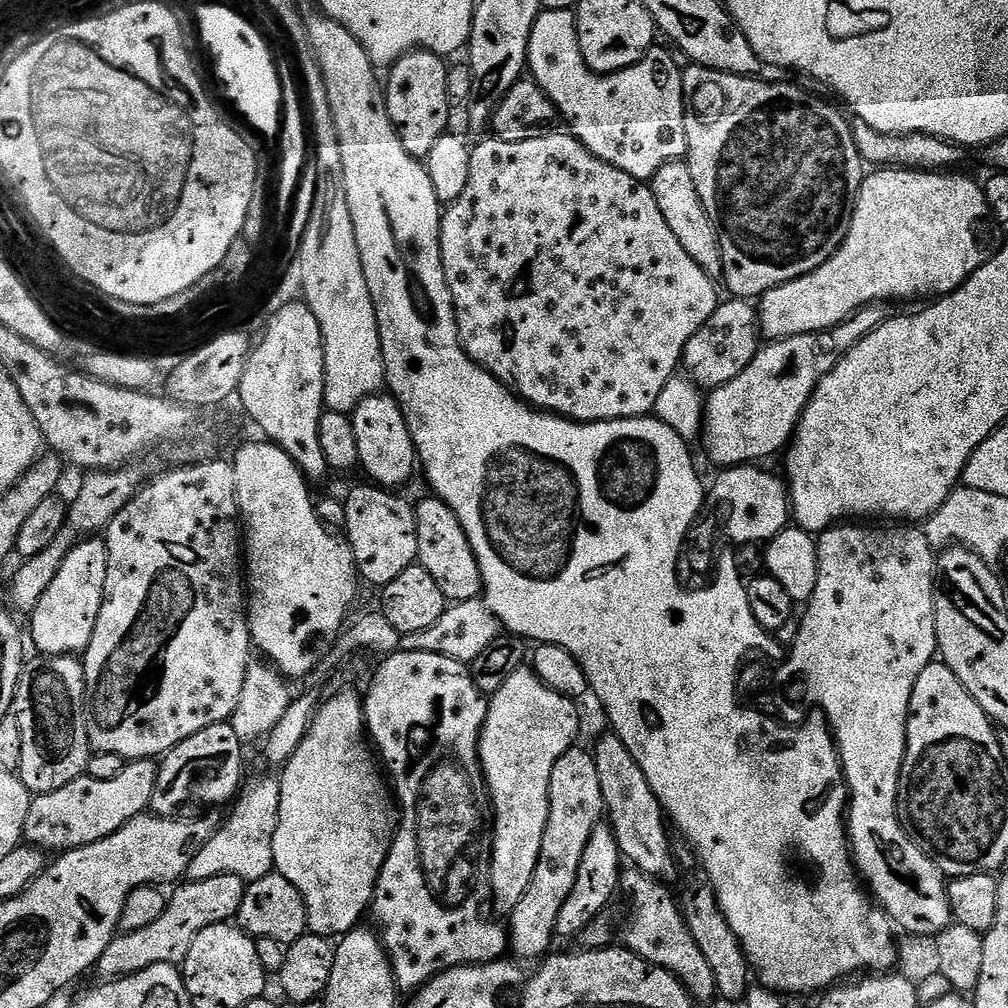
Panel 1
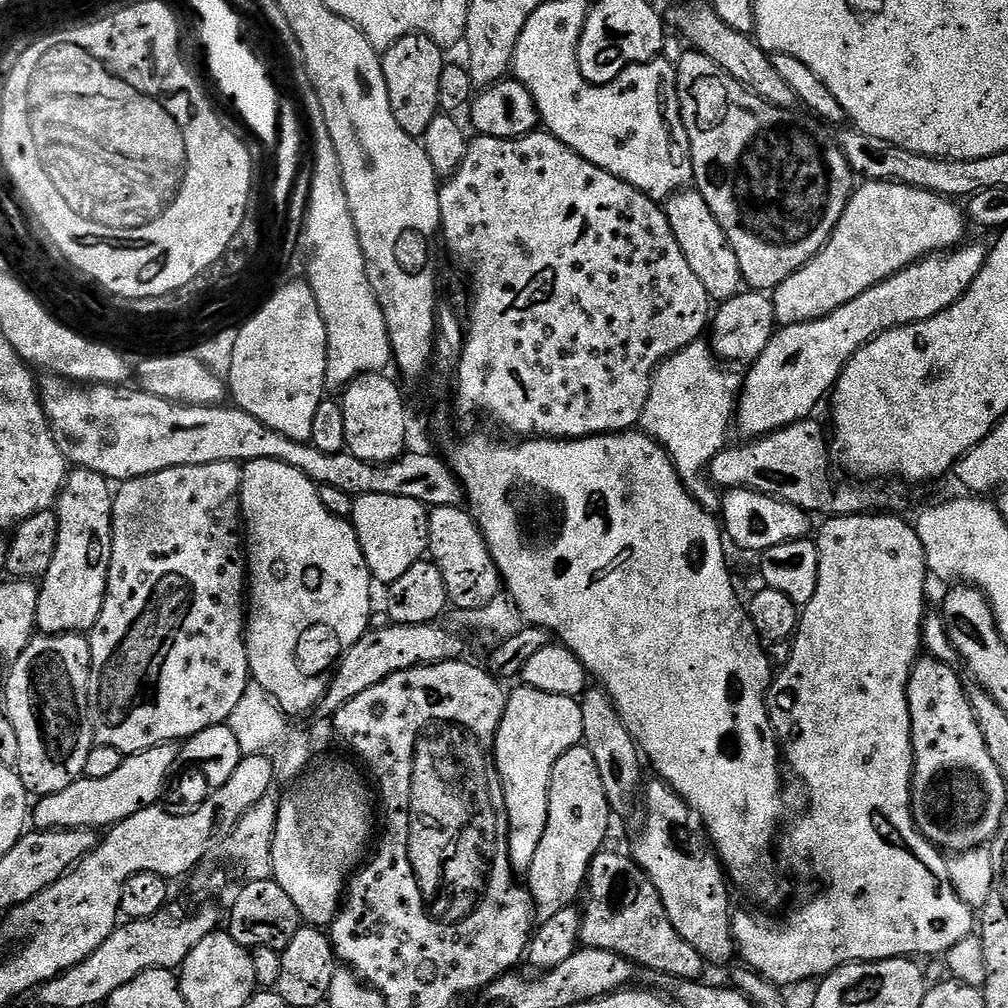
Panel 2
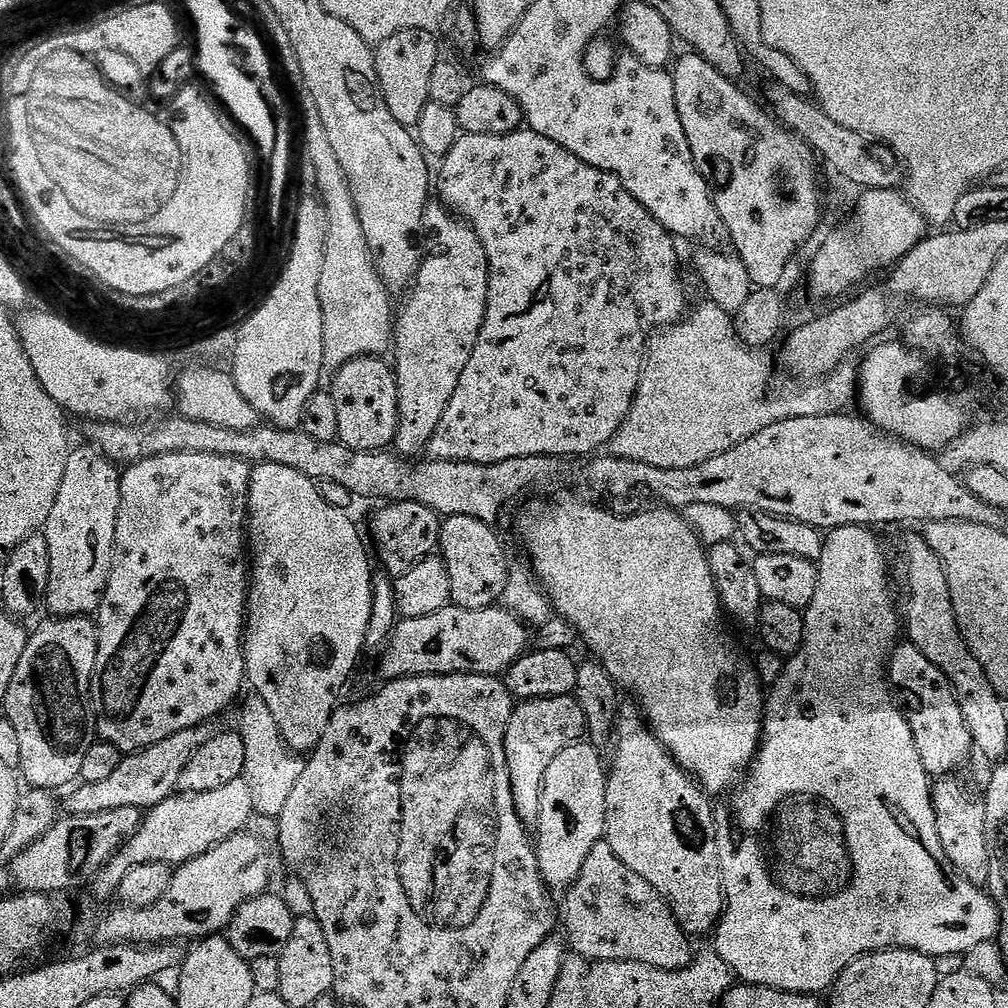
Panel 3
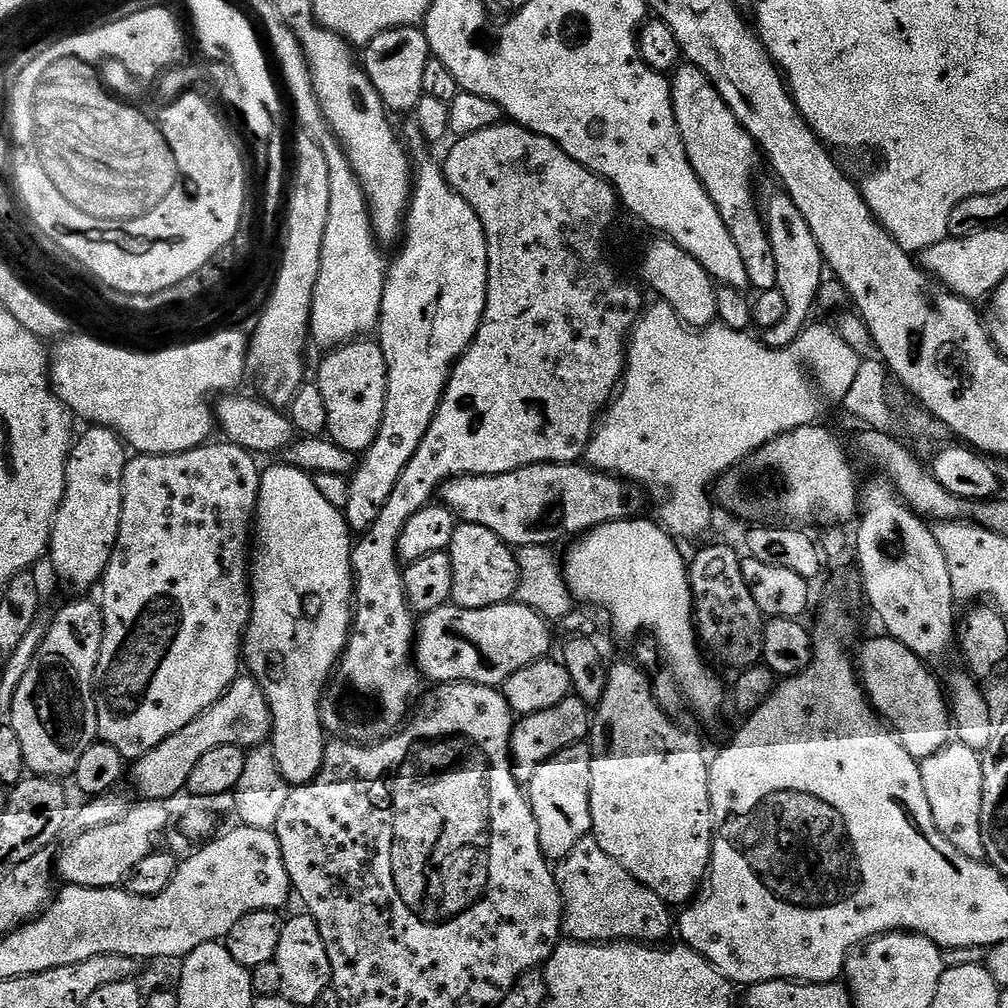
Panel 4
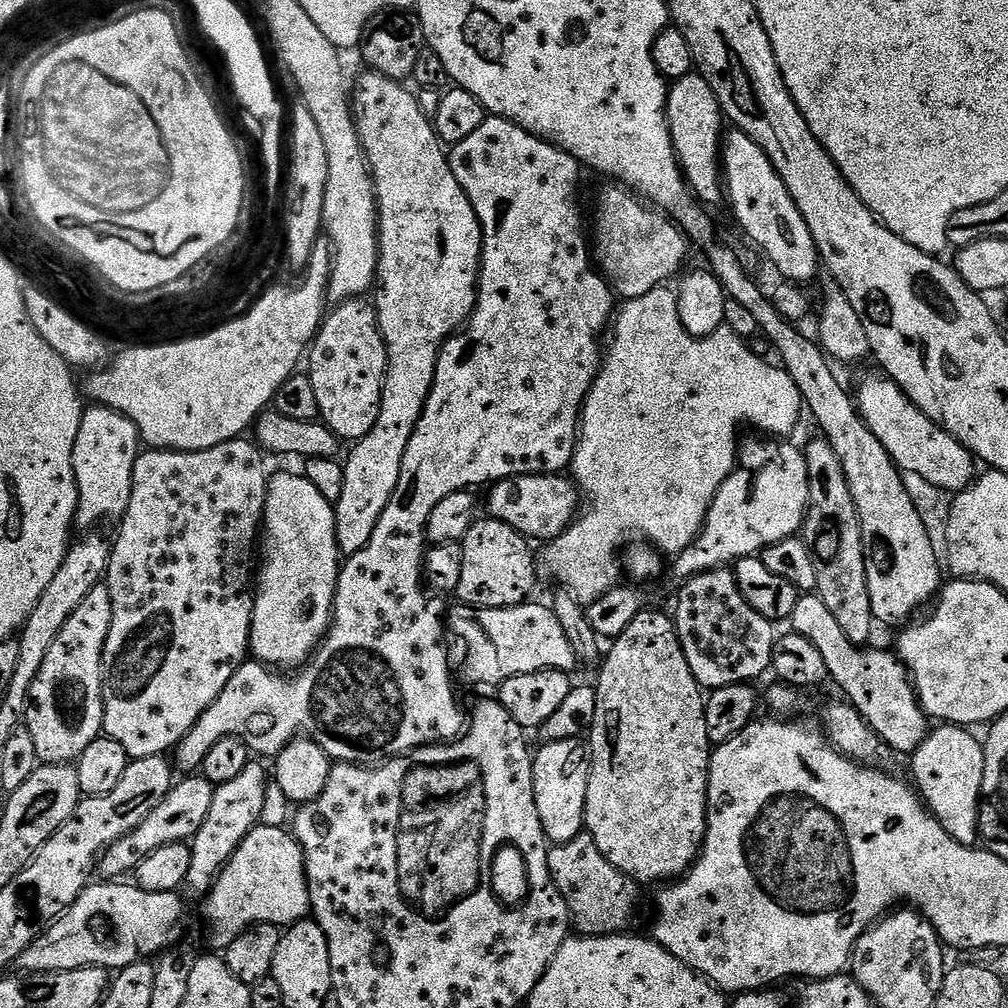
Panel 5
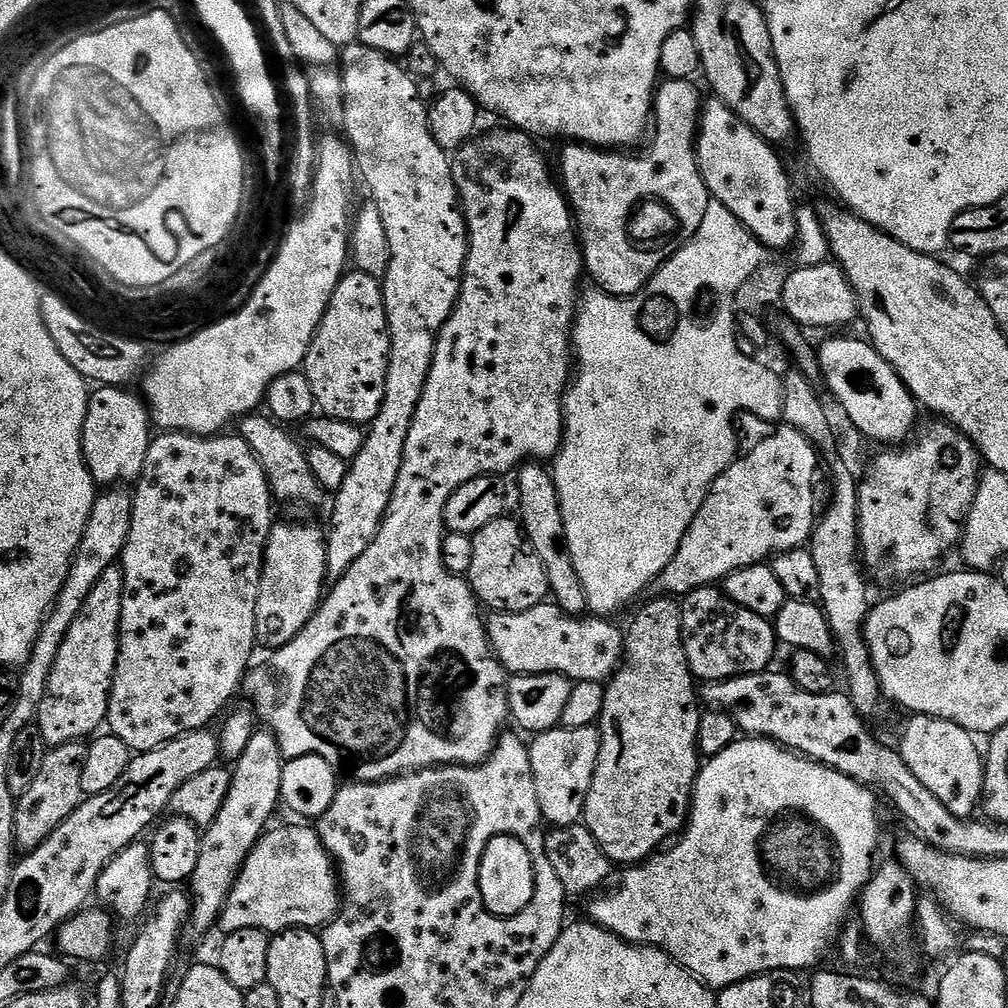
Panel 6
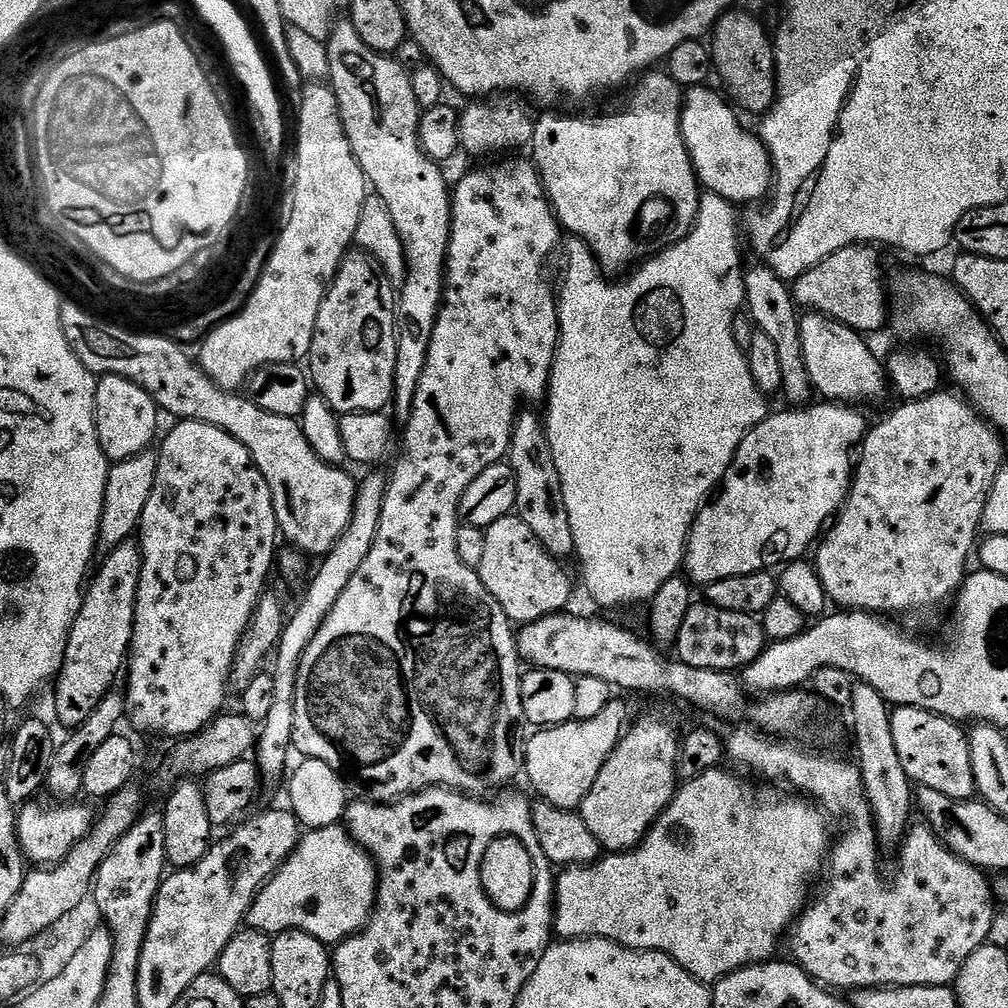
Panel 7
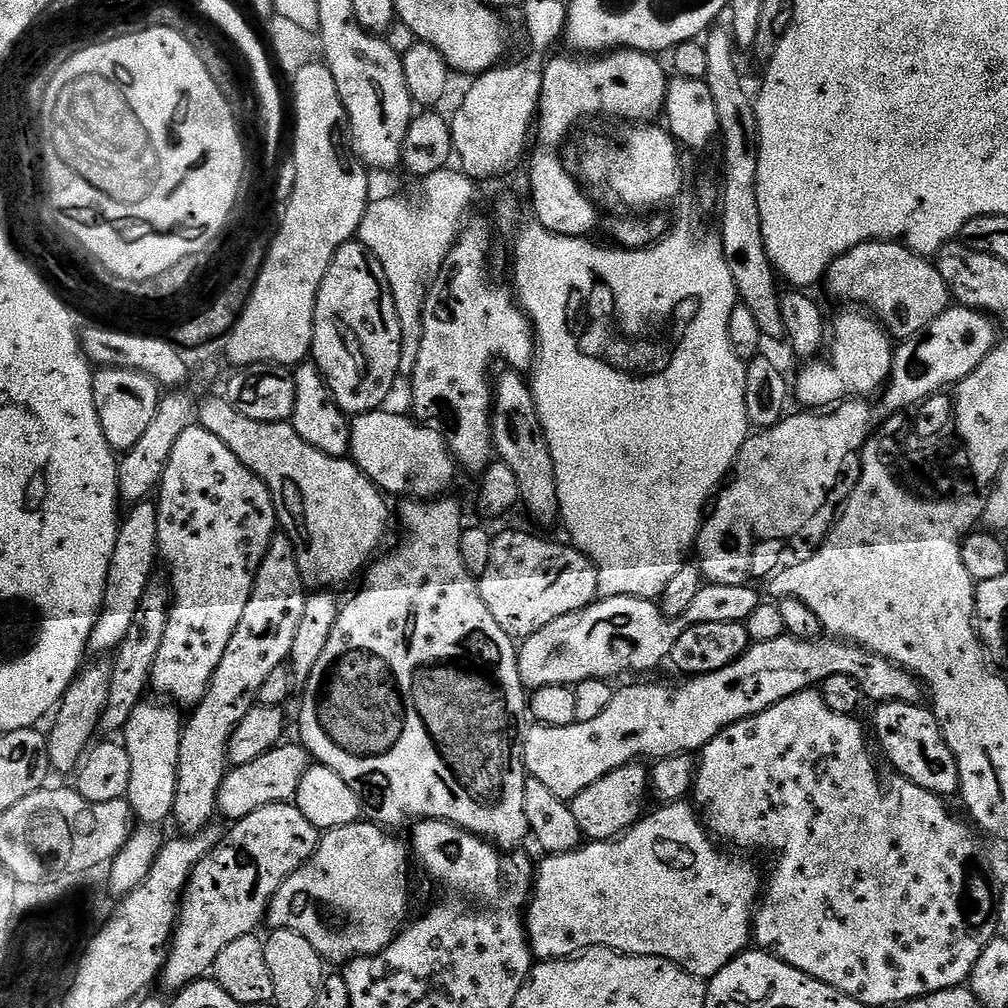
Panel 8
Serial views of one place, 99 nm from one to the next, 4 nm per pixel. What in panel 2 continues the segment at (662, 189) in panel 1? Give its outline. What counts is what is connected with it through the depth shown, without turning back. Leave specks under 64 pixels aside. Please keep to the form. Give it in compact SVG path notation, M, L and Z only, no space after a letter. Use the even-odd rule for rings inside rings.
M689 186L668 197L663 209L668 216L670 230L674 230L674 238L678 238L678 246L682 246L682 254L686 254L686 262L690 262L702 286L706 286L708 299L723 302L737 296L745 283L738 257L702 194Z

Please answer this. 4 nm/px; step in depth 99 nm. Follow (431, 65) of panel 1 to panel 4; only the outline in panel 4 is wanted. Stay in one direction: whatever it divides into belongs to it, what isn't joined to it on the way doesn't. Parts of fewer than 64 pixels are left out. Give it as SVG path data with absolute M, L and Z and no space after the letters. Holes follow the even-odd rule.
M409 26L386 30L363 45L362 52L364 73L370 78L374 90L378 90L389 113L415 113L419 100L425 95L422 78L425 77L426 64L428 60L433 59L423 27Z

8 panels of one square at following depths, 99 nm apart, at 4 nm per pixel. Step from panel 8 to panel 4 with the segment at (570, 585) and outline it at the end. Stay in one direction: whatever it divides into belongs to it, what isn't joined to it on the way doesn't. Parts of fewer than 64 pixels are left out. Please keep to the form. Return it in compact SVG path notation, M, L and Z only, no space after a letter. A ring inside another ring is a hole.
M457 523L454 538L447 550L450 562L454 566L454 590L451 603L460 608L489 608L499 604L507 604L515 597L520 581L520 571L516 561L516 552L494 530L486 530L486 526Z

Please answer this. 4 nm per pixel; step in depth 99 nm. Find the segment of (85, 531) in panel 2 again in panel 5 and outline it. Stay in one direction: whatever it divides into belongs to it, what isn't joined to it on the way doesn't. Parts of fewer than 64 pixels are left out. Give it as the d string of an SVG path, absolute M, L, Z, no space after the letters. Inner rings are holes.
M92 406L87 409L80 423L78 438L74 438L74 474L78 482L78 510L75 527L96 530L103 520L119 521L130 506L130 494L134 482L134 466L142 451L142 441L134 422L109 408Z

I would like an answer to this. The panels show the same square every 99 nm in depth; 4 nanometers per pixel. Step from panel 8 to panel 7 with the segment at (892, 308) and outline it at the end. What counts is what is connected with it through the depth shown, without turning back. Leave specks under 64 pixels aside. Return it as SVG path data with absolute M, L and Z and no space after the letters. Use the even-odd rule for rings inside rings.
M875 247L843 248L818 262L791 285L792 299L801 309L837 320L861 334L876 332L890 320L890 292L884 289L884 268Z

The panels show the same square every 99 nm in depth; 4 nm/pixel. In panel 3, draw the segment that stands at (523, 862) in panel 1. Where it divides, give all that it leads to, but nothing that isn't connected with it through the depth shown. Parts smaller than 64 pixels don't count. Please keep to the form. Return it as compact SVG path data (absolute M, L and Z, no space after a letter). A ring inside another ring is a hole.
M575 695L525 700L513 707L504 745L514 806L523 824L534 826L540 820L542 790L546 770L550 770L550 762L554 762L554 758L558 758L558 754L562 754L562 750L566 750L571 744L581 743L585 736L586 718L582 714L582 706L578 706Z

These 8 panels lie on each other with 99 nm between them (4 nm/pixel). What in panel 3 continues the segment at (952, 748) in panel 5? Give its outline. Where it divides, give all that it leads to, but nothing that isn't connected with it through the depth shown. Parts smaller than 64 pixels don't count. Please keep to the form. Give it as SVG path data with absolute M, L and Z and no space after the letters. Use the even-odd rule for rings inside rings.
M940 778L932 784L932 808L936 812L938 838L942 838L942 850L956 871L977 886L987 885L990 878L990 854L986 854L986 822L984 802L956 778Z

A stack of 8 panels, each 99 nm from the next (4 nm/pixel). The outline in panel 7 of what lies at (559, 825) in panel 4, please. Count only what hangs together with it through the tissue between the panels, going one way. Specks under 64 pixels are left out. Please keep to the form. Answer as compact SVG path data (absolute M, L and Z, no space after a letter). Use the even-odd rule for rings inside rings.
M613 698L598 718L589 720L567 720L553 728L541 728L533 731L528 740L528 748L523 749L523 771L528 772L528 780L537 792L539 799L545 804L553 804L569 810L579 809L580 803L590 794L590 786L594 786L594 778L598 778L598 770L606 766L606 760L620 744L622 733L629 727L628 708Z

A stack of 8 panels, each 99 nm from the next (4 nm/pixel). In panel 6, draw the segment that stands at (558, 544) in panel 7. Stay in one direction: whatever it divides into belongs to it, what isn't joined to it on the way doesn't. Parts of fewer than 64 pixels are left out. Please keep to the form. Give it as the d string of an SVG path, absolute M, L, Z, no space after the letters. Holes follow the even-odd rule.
M528 462L515 473L515 476L514 492L515 495L516 492L520 495L518 519L534 554L538 554L538 562L542 562L546 570L551 599L568 616L583 617L588 612L586 590L582 590L582 582L578 582L578 570L574 570L574 562L568 553L566 526L562 518L560 499L556 483L552 480L552 473L543 463Z

